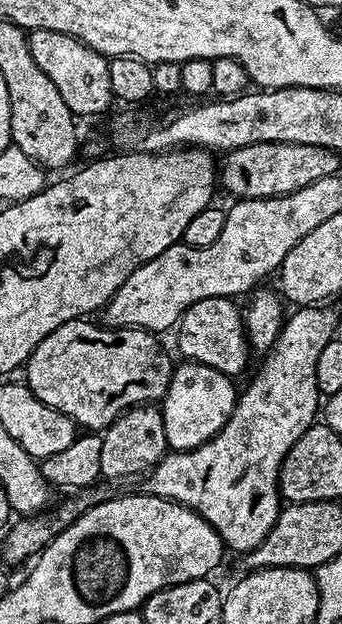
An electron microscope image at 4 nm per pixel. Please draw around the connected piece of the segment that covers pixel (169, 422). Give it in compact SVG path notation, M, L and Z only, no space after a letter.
M185 360L180 364L173 368L170 387L162 398L162 423L168 449L172 451L196 449L210 440L227 423L238 396L238 385L229 374L197 361Z

